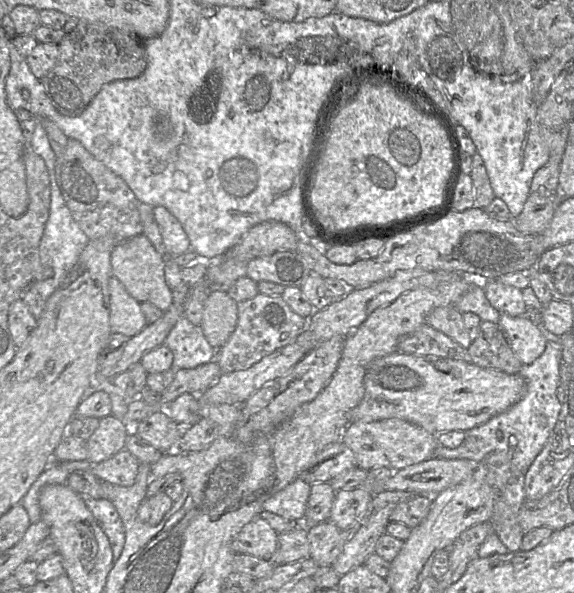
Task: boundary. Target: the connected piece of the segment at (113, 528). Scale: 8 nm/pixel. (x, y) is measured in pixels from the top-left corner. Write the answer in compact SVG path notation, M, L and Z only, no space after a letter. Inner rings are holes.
M84 498L100 527L107 535L113 552L113 565L120 557L125 543L125 530L114 505L108 499Z

